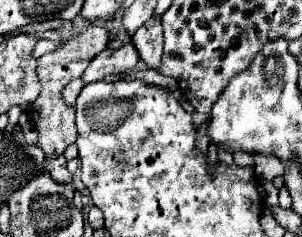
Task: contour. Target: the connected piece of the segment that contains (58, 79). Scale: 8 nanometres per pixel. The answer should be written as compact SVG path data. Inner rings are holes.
M93 23L93 25L85 27L83 31L79 31L77 35L73 35L71 39L61 41L55 51L51 51L51 53L47 53L47 55L37 59L37 71L35 73L37 73L37 79L41 83L41 93L31 103L31 107L27 109L27 115L29 115L33 127L35 127L37 135L39 135L37 147L41 147L45 151L47 159L55 159L57 155L63 155L65 147L69 143L75 143L75 139L77 139L75 107L71 107L71 105L67 105L63 101L63 95L61 95L63 87L69 81L73 81L73 79L83 75L83 71L87 69L89 61L107 47L107 41L109 41L107 29Z

